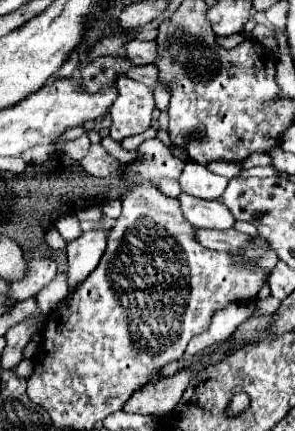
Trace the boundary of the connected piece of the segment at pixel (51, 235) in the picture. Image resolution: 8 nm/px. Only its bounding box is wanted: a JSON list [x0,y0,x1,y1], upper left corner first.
[45,229,67,249]

